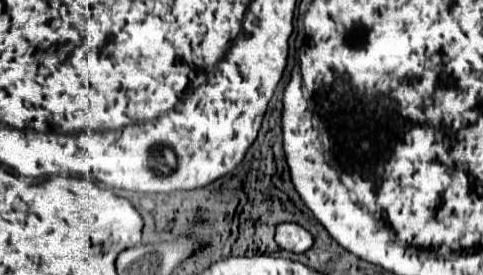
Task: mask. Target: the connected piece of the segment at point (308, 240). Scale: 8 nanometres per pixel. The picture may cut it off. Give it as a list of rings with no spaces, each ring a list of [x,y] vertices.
[[[280,223],[276,227],[276,243],[284,251],[304,253],[314,245],[314,237],[310,231],[306,231],[298,223]]]

